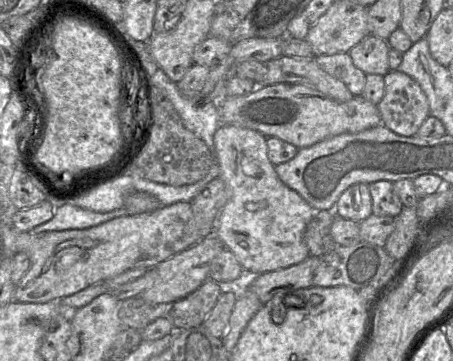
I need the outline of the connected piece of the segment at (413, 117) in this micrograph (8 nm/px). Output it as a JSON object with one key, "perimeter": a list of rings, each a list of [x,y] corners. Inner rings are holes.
{"perimeter":[[[390,70],[384,79],[385,93],[377,105],[382,124],[398,135],[414,136],[430,115],[426,94],[416,80],[401,71]]]}

